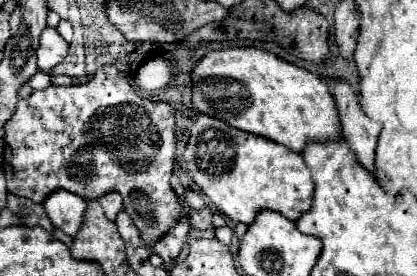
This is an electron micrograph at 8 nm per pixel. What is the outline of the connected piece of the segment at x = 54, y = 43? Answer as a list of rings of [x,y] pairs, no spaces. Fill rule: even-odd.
[[[45,27],[41,33],[41,39],[39,39],[39,47],[37,47],[39,71],[49,71],[57,63],[61,63],[63,57],[67,55],[67,49],[69,49],[69,45],[59,35],[57,27]]]

